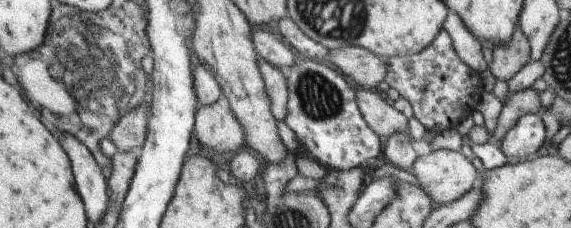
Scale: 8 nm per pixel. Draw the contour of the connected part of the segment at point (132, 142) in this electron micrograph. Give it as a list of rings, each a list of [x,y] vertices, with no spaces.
[[[137,106],[131,114],[121,118],[121,122],[113,128],[109,139],[115,144],[119,152],[133,152],[137,148],[143,148],[148,135],[148,121],[151,113],[147,106]]]

